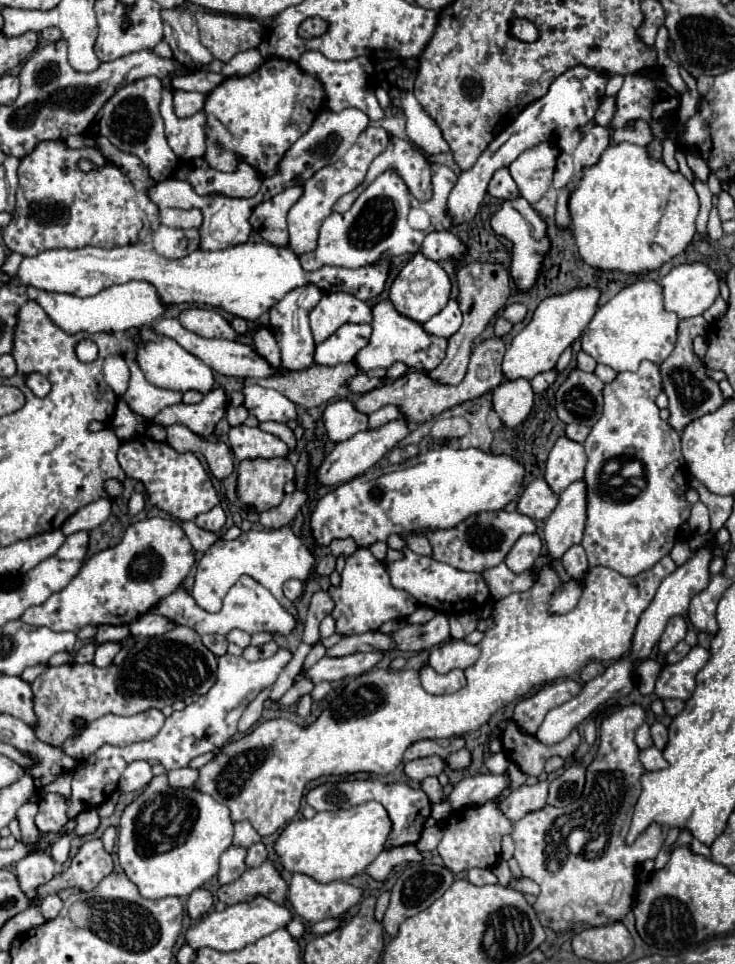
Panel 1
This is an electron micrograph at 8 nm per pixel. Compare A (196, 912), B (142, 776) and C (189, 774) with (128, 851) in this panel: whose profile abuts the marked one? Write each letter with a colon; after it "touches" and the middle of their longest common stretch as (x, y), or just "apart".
A: touches (194, 890)
B: touches (147, 785)
C: touches (173, 787)

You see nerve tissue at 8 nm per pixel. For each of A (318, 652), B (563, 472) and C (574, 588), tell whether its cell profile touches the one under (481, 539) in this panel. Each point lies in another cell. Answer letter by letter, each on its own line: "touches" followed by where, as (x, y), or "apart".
A: apart
B: apart
C: apart

